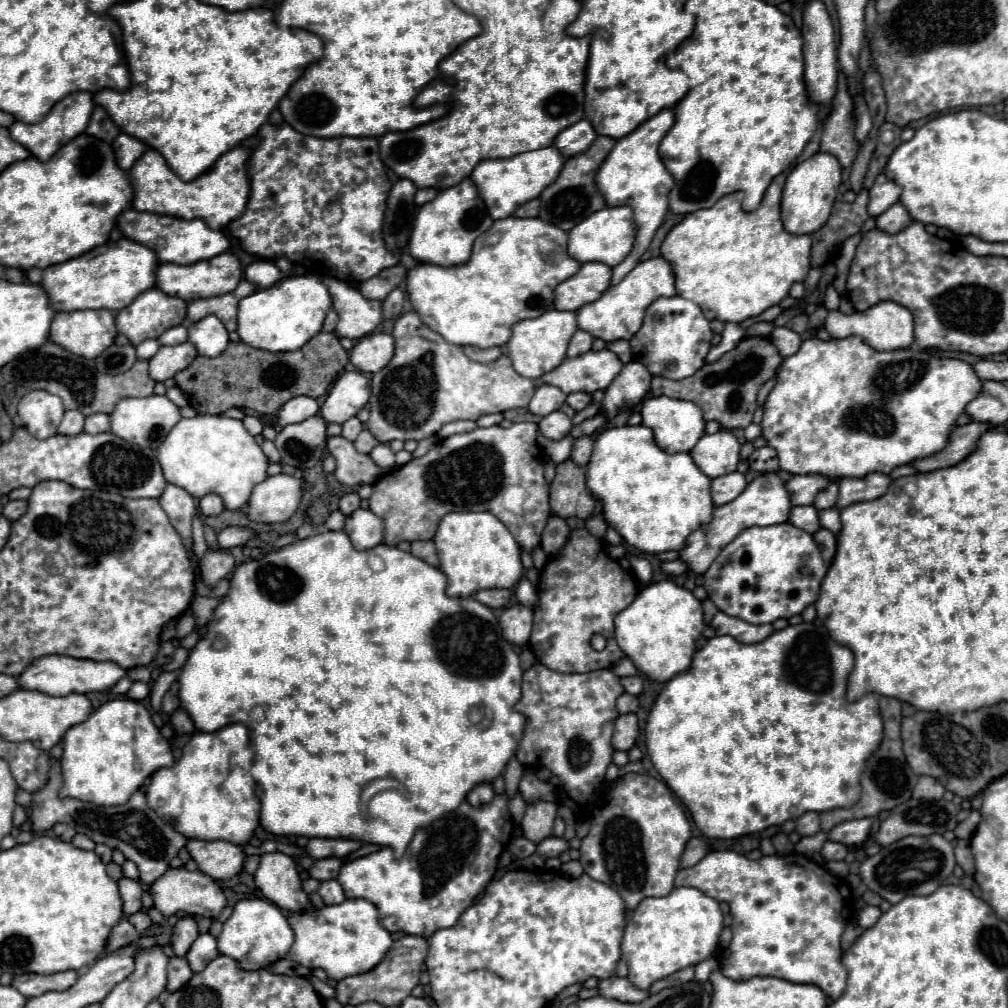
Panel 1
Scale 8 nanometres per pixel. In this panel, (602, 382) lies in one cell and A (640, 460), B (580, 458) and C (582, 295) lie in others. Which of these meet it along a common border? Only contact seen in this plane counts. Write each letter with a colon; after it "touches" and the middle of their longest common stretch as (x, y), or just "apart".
A: apart
B: apart
C: apart

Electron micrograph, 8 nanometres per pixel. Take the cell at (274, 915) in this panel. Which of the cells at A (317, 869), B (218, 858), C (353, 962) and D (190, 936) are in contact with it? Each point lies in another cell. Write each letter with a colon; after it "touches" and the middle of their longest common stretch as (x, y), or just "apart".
A: apart
B: apart
C: touches (293, 934)
D: apart

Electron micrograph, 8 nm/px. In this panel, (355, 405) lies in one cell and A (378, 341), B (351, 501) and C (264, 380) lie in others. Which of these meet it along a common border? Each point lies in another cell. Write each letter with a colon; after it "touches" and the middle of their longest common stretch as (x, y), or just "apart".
A: touches (359, 370)
B: apart
C: touches (332, 383)

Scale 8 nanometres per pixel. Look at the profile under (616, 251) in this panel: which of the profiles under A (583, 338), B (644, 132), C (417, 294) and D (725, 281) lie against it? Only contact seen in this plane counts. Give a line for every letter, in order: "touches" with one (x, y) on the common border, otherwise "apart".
A: apart
B: touches (633, 226)
C: touches (567, 251)
D: apart

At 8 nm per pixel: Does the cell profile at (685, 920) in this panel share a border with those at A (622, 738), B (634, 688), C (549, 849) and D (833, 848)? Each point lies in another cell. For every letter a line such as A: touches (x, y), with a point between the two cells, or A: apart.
A: apart
B: apart
C: apart
D: apart

